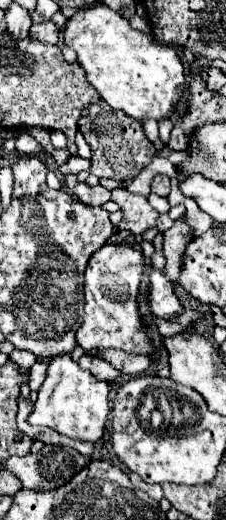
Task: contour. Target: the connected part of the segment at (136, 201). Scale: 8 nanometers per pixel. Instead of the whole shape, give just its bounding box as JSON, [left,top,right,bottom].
[112,189,158,235]

